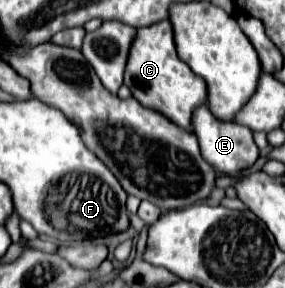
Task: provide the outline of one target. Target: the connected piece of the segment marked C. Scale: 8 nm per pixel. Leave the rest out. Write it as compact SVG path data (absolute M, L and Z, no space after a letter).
M170 21L152 23L148 27L136 29L136 37L132 41L126 71L124 71L124 85L130 87L132 95L144 105L162 115L166 115L172 123L182 129L190 129L192 111L206 103L206 83L202 77L194 75L186 63L182 63L176 55L172 25Z

